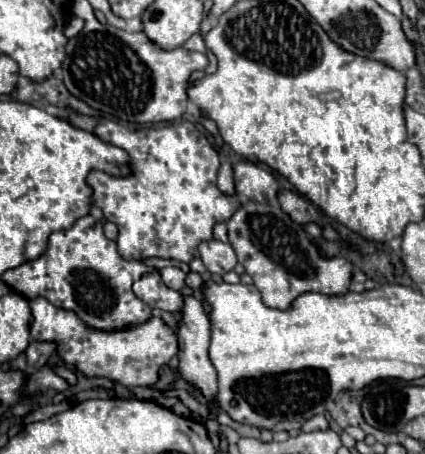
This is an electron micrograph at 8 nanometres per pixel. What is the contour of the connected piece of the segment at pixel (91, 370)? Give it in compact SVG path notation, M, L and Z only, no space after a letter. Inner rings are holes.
M44 297L30 301L34 323L30 335L34 341L52 341L64 345L64 363L74 365L86 377L108 377L132 389L138 385L154 385L160 379L160 369L178 355L178 335L160 317L150 317L140 325L126 329L102 331L86 325L74 311L66 311L48 303Z

